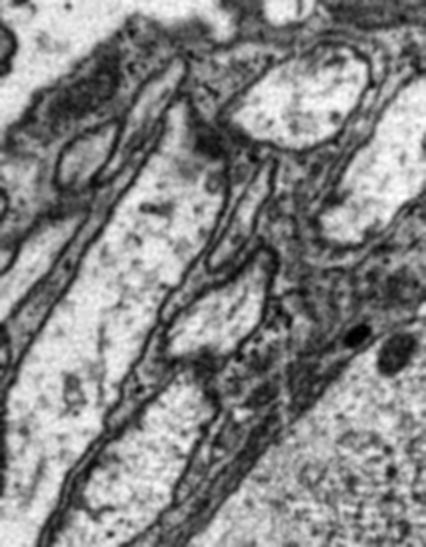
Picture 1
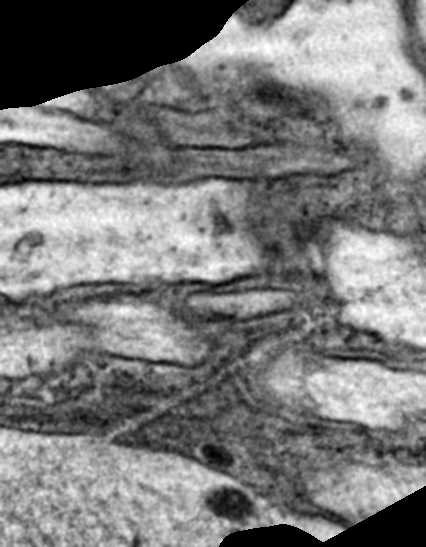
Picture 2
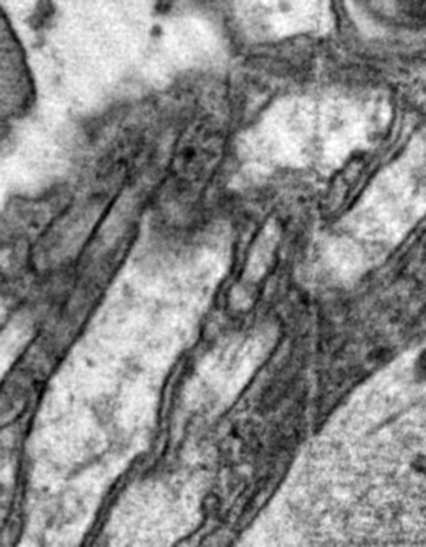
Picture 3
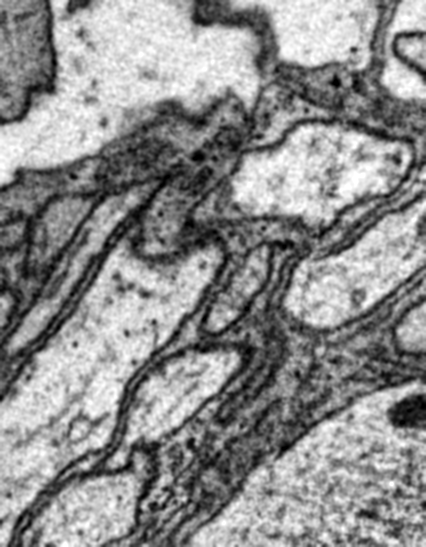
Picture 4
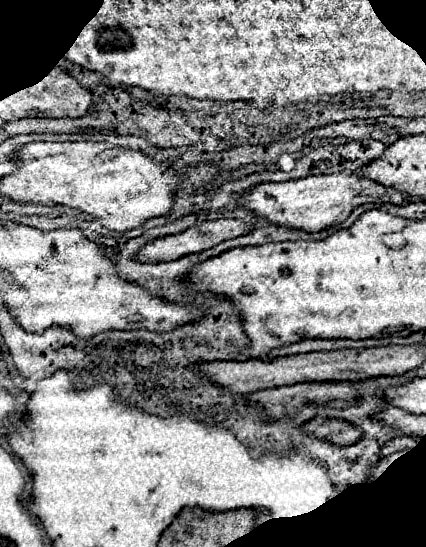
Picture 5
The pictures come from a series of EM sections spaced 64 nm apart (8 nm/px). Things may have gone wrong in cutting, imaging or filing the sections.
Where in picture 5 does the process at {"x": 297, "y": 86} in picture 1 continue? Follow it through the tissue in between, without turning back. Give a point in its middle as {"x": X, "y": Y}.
{"x": 61, "y": 277}

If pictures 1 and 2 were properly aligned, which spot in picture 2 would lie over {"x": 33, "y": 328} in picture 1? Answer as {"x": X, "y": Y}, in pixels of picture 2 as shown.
{"x": 59, "y": 174}

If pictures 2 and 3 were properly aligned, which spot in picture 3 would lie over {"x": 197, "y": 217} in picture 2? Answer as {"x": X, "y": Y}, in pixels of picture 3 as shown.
{"x": 164, "y": 250}

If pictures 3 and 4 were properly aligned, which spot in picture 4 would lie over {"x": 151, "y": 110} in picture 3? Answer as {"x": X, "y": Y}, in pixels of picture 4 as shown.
{"x": 169, "y": 109}

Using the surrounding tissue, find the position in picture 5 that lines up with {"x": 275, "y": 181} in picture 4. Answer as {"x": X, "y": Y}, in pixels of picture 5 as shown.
{"x": 77, "y": 304}

